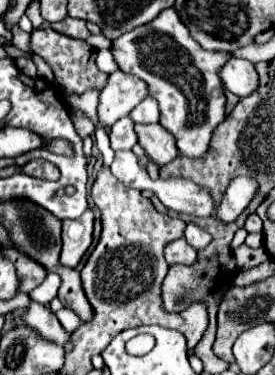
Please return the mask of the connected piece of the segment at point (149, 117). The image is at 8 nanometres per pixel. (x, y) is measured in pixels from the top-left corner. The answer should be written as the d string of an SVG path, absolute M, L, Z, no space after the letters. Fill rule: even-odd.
M152 97L142 99L132 111L130 111L130 119L134 123L158 123L158 103Z

